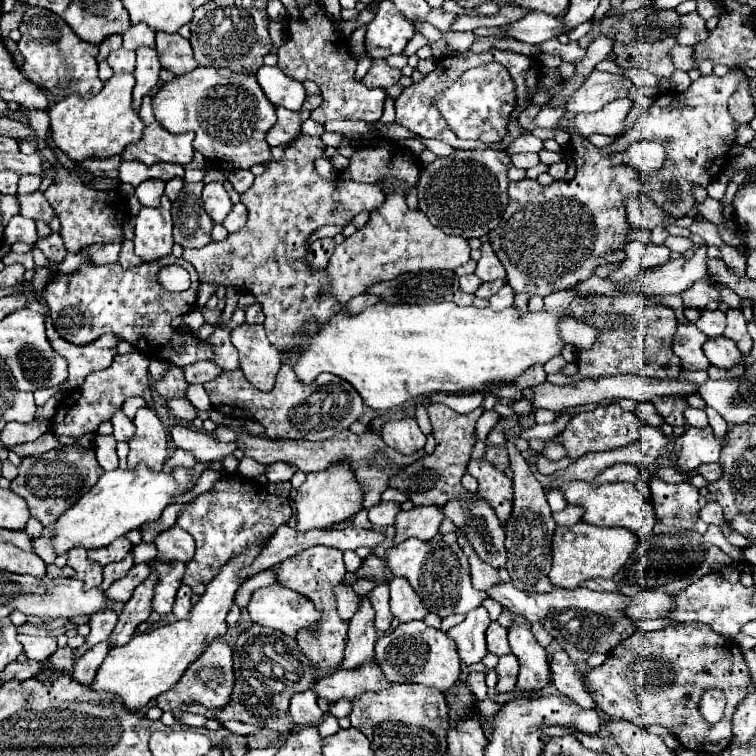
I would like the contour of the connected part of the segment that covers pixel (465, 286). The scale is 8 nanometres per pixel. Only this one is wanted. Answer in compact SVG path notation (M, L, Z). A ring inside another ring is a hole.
M473 273L459 277L459 287L461 287L461 291L465 291L465 293L475 293L479 285L481 285L481 281L479 281Z

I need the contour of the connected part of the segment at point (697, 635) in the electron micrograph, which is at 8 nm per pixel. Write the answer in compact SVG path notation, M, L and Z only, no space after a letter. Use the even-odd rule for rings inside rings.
M693 623L669 625L649 633L633 633L609 653L601 667L595 667L587 675L587 685L599 711L639 727L667 727L685 749L709 755L729 747L731 717L743 697L747 697L749 683L751 677L735 641L715 633L707 625ZM707 689L719 689L727 697L725 715L715 725L707 725L699 713L699 697Z

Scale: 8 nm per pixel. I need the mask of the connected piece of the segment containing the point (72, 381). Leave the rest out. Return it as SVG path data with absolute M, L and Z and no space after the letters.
M47 315L47 337L51 347L67 359L69 363L69 375L67 381L63 383L67 391L79 389L79 385L83 383L83 379L99 369L105 369L111 365L115 353L115 347L119 343L119 339L115 335L103 335L99 339L95 339L93 343L87 345L73 345L69 341L65 341L63 337L59 337L59 333L55 331L49 315Z

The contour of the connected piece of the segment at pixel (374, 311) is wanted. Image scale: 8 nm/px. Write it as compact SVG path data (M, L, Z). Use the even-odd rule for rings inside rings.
M375 303L363 313L349 317L343 309L311 337L299 349L303 355L295 363L299 381L311 383L319 373L333 373L349 381L365 403L373 409L393 409L421 397L423 393L457 393L457 391L483 391L487 385L513 383L533 365L545 365L551 357L561 355L565 341L559 335L559 321L563 315L557 311L519 313L509 307L505 311L493 311L489 307L459 307L455 303L431 303L431 305L385 305Z

